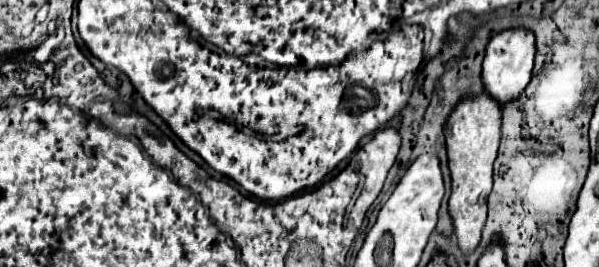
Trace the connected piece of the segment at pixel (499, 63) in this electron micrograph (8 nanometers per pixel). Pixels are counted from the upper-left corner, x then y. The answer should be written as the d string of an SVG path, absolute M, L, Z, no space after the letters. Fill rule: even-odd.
M505 29L491 37L487 43L487 55L483 61L483 83L485 91L499 99L499 103L507 103L515 99L529 83L531 69L535 59L535 35L529 29Z

